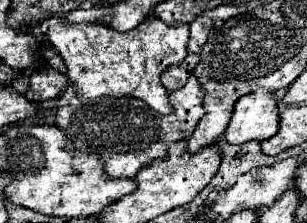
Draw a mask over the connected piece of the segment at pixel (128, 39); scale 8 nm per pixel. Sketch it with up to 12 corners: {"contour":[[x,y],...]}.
{"contour":[[40,24],[82,100],[134,96],[170,114],[160,76],[188,24]]}

